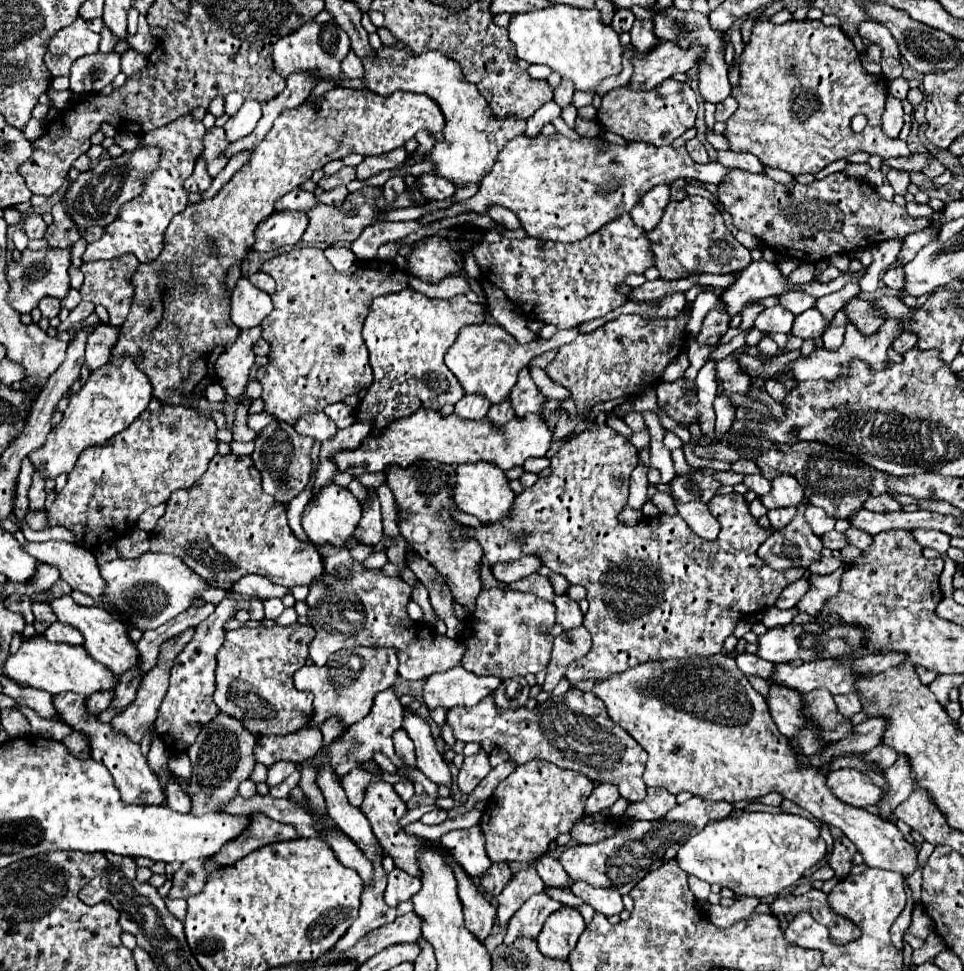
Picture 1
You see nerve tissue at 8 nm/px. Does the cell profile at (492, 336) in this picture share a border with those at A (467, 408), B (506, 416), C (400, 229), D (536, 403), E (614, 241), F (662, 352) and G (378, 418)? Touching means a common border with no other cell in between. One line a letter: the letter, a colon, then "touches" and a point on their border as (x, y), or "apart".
A: touches (482, 395)
B: touches (500, 403)
C: apart
D: touches (516, 381)
E: touches (565, 328)
F: touches (568, 342)
G: touches (448, 350)

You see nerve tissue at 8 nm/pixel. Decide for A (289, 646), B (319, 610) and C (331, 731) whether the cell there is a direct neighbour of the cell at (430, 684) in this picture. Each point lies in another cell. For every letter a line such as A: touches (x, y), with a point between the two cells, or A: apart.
A: apart
B: touches (441, 671)
C: apart

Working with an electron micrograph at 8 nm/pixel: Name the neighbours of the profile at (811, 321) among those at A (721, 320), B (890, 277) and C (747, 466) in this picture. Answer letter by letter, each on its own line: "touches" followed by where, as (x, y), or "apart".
A: apart
B: apart
C: apart

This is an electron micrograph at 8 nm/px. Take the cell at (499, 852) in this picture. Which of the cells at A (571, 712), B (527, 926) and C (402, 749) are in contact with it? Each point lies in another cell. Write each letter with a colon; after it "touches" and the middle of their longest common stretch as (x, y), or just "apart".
A: touches (558, 767)
B: apart
C: apart

